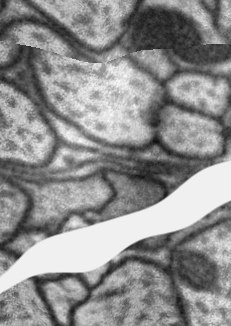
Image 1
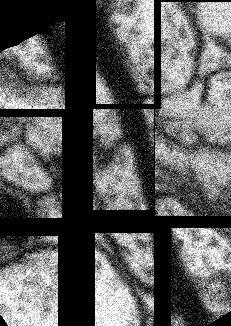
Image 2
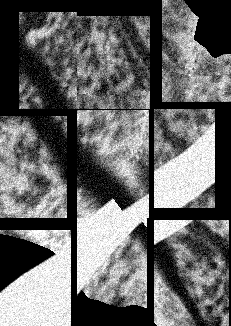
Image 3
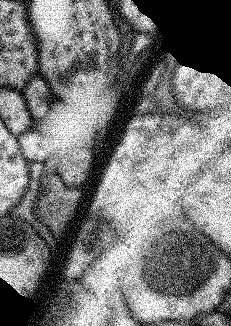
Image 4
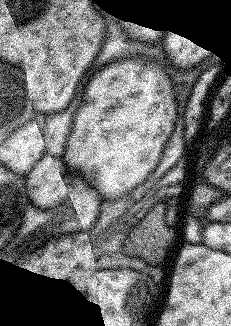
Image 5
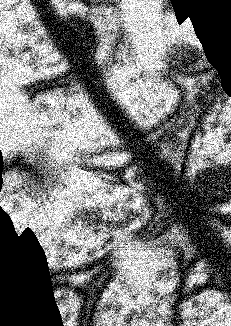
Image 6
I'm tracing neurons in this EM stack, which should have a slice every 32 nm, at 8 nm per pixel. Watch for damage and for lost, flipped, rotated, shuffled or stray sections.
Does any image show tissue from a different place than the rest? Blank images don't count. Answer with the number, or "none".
3

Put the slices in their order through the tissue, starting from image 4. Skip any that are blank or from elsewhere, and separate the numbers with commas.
4, 2, 5, 1, 6

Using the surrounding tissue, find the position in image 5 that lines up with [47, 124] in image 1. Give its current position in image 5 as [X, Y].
[185, 133]

